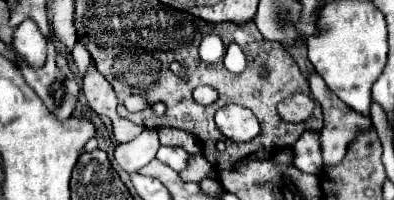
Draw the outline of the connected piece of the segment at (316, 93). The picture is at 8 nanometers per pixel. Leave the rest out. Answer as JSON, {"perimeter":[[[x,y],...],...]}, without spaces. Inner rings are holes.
{"perimeter":[[[311,70],[307,74],[307,82],[309,82],[309,88],[311,88],[311,96],[321,104],[323,108],[323,116],[325,116],[325,126],[321,130],[321,158],[323,158],[323,166],[329,168],[329,166],[335,166],[339,164],[339,160],[345,156],[345,150],[347,146],[355,140],[355,136],[367,128],[373,128],[373,122],[369,116],[363,116],[363,114],[357,114],[353,108],[349,108],[345,102],[341,102],[331,90],[329,86],[325,84],[325,80],[315,72]]]}

